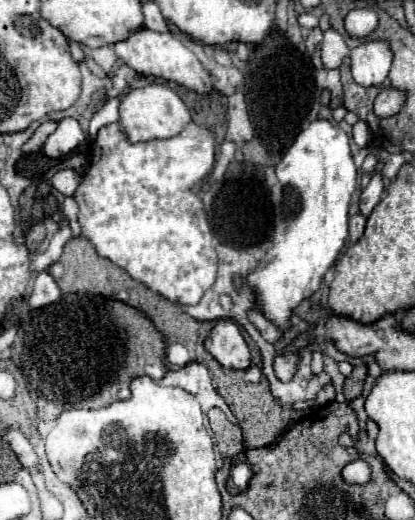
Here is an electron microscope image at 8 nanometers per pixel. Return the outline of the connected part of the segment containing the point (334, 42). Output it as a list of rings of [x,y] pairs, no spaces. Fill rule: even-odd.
[[[326,31],[322,41],[322,63],[326,69],[338,69],[342,65],[340,59],[348,55],[348,47],[344,37],[338,31]]]

